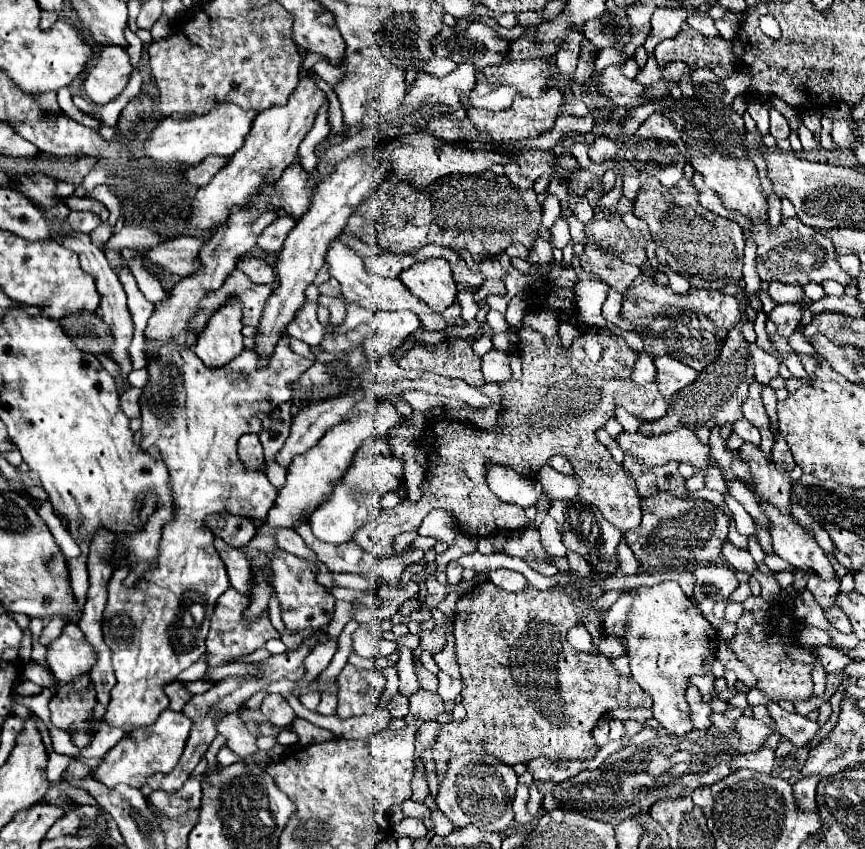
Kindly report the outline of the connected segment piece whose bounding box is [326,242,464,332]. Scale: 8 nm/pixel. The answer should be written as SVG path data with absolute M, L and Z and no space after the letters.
M332 242L326 262L330 264L330 276L334 276L340 282L340 294L342 298L370 310L370 312L382 312L382 310L412 310L418 318L420 318L420 326L424 330L436 330L436 332L444 332L450 326L464 326L462 320L462 306L460 302L454 302L450 308L446 308L442 314L430 312L430 308L426 304L422 304L422 300L414 298L410 292L406 292L406 288L402 288L400 280L390 280L390 278L382 278L374 272L370 272L364 264L364 258L354 254L348 246L344 246L342 242Z

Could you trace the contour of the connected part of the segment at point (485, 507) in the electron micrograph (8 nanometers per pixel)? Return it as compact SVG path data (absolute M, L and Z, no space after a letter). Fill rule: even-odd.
M520 328L520 342L518 347L522 350L520 357L522 362L522 378L510 380L510 382L500 382L500 392L502 392L502 404L506 406L496 420L494 428L482 430L474 424L462 424L458 422L458 436L432 436L430 444L424 444L424 452L428 456L428 468L426 468L426 478L420 486L422 498L420 502L408 502L404 500L398 506L428 506L428 508L444 508L448 510L460 524L460 530L466 536L490 536L494 530L524 530L532 526L532 520L526 518L524 510L520 506L508 506L502 500L498 500L488 484L486 484L486 460L494 460L506 466L512 466L518 474L526 479L534 480L539 470L546 466L546 462L554 454L562 454L566 460L570 460L574 468L574 476L580 482L580 492L578 496L590 504L594 504L602 516L614 524L618 530L626 532L638 526L640 522L640 498L636 494L636 488L632 480L624 474L622 466L614 462L612 454L604 444L600 444L594 436L594 432L604 426L612 416L616 406L628 408L630 414L642 418L642 420L658 420L666 414L668 406L664 402L664 396L658 392L656 384L644 384L638 386L630 380L630 372L634 368L636 352L624 342L624 338L612 334L606 328L586 328L574 344L564 350L558 346L558 336L546 338L530 328Z

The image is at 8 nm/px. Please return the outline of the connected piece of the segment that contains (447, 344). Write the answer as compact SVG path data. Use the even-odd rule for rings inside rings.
M447 335L443 342L434 346L416 345L397 364L406 370L428 370L444 377L464 380L474 387L485 384L481 358L474 353L471 343L460 337Z

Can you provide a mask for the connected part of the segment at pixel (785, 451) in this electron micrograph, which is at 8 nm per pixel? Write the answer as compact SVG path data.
M776 434L776 444L772 448L772 458L774 458L774 462L778 466L782 466L784 472L792 472L794 466L796 466L794 458L792 458L792 452L790 452L790 448L786 444L786 440L780 434Z

